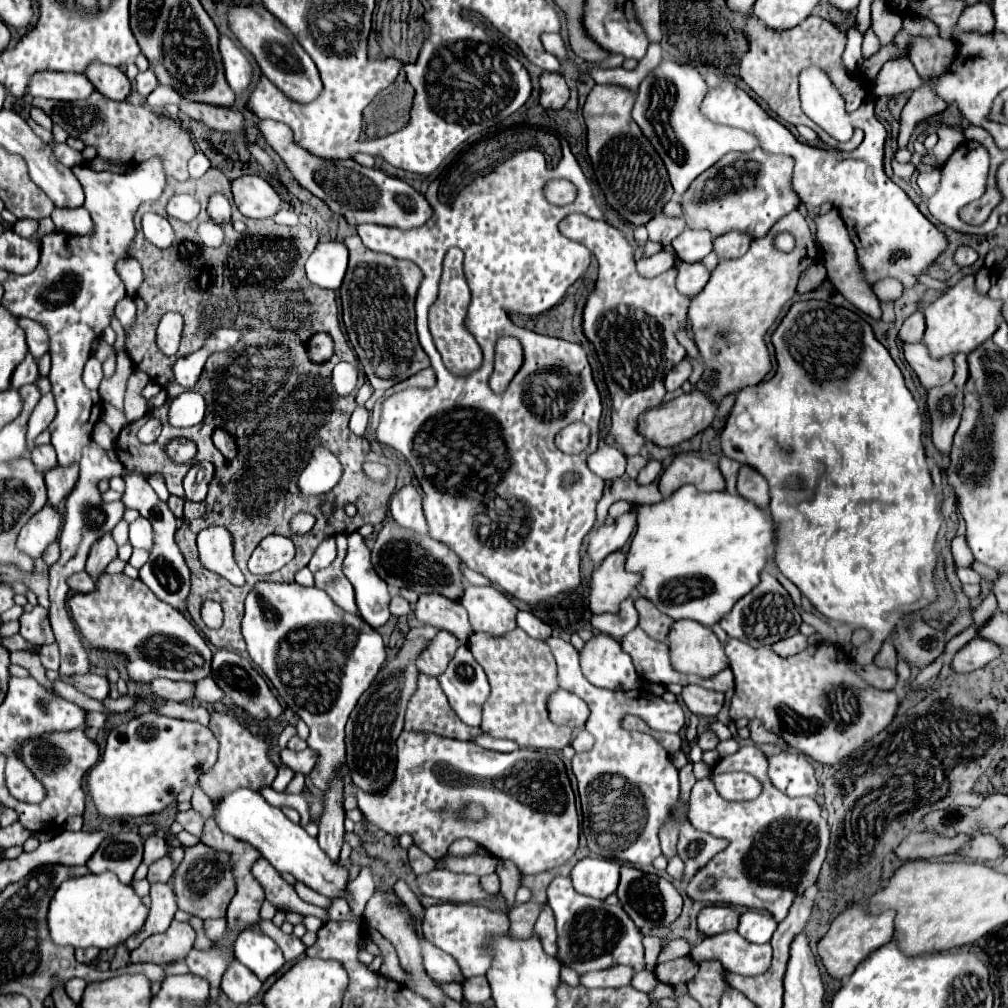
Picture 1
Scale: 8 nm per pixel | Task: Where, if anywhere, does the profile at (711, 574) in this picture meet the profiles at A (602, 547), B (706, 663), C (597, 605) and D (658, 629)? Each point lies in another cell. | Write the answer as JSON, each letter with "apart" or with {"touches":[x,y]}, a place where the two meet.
{"A":{"touches":[636,521]},"B":{"touches":[694,620]},"C":{"touches":[632,572]},"D":{"touches":[656,606]}}

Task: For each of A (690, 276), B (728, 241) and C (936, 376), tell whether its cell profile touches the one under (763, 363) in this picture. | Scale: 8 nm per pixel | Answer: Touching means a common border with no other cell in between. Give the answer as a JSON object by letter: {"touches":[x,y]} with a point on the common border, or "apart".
{"A":{"touches":[705,286]},"B":{"touches":[738,256]},"C":"apart"}

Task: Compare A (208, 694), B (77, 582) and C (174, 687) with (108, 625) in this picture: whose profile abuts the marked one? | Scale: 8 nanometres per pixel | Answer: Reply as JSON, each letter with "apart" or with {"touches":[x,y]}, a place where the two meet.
{"A":{"touches":[202,678]},"B":{"touches":[86,592]},"C":{"touches":[171,680]}}

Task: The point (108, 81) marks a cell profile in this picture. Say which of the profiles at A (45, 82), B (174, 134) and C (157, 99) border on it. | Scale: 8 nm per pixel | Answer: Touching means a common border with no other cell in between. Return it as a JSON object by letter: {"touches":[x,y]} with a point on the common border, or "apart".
{"A":{"touches":[89,80]},"B":{"touches":[109,98]},"C":"apart"}

